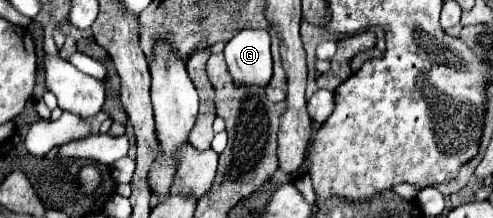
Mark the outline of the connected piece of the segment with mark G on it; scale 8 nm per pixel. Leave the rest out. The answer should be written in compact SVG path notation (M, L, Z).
M240 31L226 43L224 57L238 85L266 87L272 77L268 31Z

